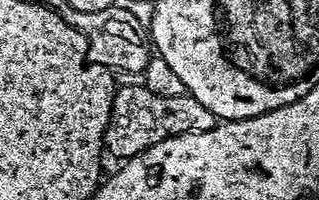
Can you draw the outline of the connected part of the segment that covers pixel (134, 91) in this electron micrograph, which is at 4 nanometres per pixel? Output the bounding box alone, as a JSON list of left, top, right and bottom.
[104,82,219,161]

